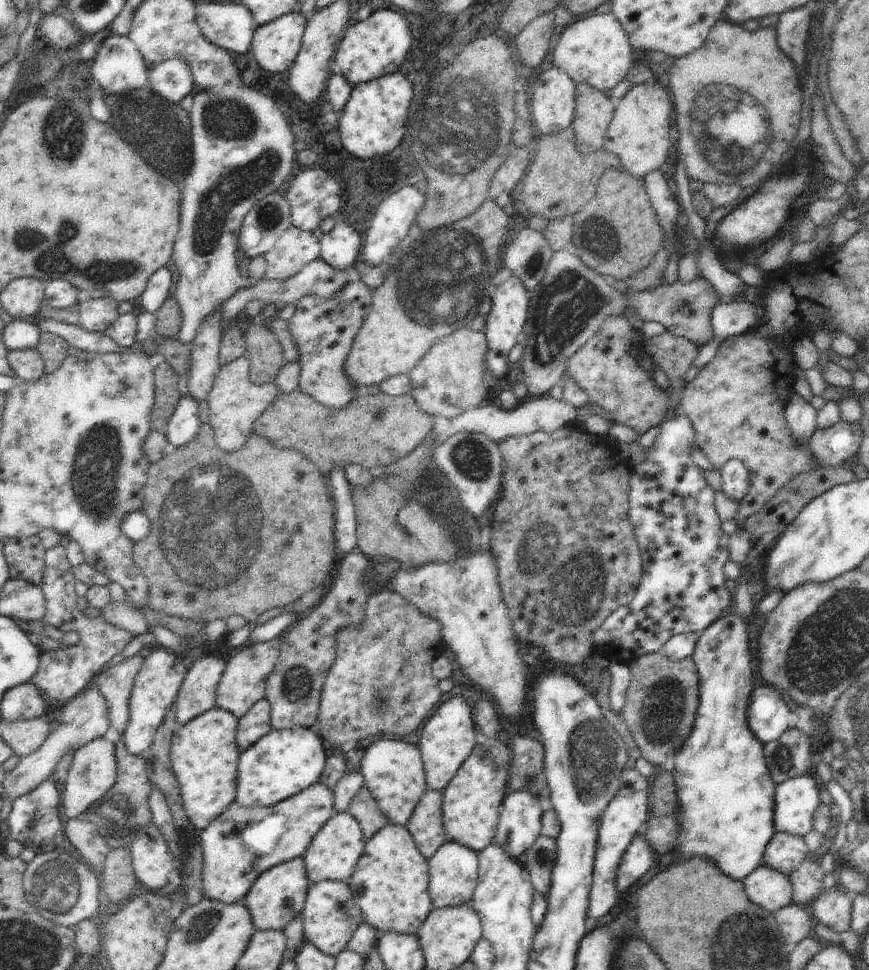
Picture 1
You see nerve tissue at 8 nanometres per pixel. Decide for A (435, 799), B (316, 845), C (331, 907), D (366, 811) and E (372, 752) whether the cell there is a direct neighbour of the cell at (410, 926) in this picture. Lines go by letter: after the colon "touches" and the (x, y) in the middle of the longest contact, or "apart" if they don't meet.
A: touches (414, 843)
B: touches (357, 861)
C: touches (355, 899)
D: touches (377, 831)
E: touches (396, 824)

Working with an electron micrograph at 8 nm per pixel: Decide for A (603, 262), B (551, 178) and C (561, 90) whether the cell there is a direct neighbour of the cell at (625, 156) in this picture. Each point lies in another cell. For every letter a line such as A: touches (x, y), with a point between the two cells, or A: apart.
A: touches (631, 174)
B: touches (614, 154)
C: apart

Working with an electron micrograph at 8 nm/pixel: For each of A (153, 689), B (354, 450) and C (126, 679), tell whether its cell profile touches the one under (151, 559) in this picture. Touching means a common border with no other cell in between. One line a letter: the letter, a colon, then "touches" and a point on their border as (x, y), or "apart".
A: apart
B: touches (290, 448)
C: apart

